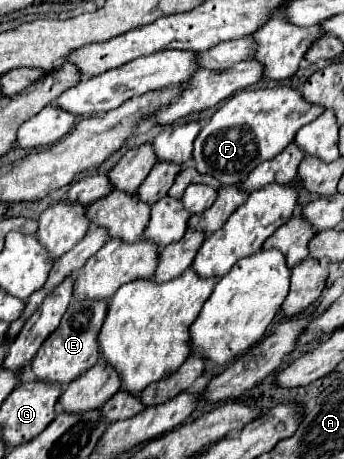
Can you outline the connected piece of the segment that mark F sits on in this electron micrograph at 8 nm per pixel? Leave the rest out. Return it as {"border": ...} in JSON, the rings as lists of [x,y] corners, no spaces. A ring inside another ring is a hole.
{"border":[[[289,85],[239,91],[213,113],[209,123],[195,139],[195,169],[215,177],[221,185],[239,183],[247,179],[247,175],[261,161],[273,159],[277,153],[281,153],[295,139],[295,133],[321,113],[323,107],[307,103],[303,95]]]}

